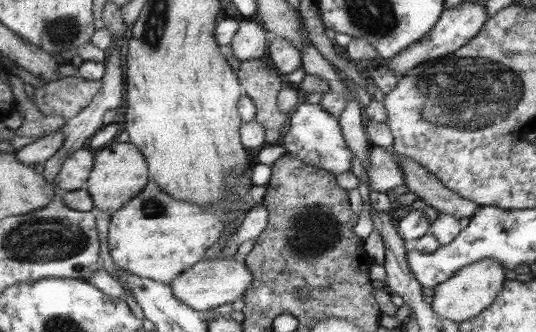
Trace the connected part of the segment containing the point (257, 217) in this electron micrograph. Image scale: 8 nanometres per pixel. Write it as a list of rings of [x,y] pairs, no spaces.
[[[262,204],[253,206],[242,221],[242,224],[237,228],[236,235],[230,239],[227,249],[222,252],[222,258],[233,258],[241,243],[244,241],[256,241],[258,236],[262,234],[268,223],[268,209]]]

